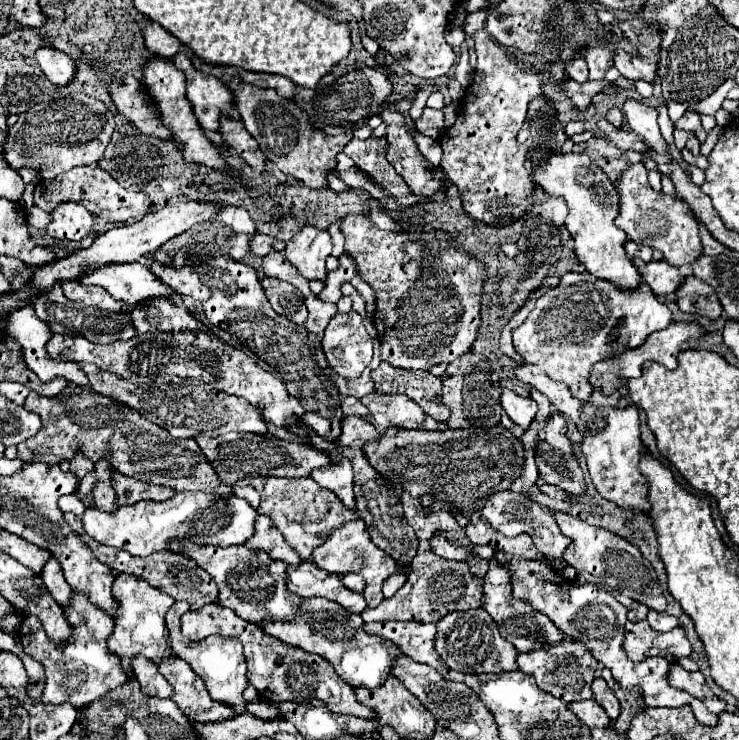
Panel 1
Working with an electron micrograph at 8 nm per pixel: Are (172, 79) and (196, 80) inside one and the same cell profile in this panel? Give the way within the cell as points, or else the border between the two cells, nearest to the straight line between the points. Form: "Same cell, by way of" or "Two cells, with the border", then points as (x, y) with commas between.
Two cells, with the border (167, 59), (184, 73), (186, 78), (186, 99), (190, 102), (193, 114), (196, 116), (197, 122), (203, 131)

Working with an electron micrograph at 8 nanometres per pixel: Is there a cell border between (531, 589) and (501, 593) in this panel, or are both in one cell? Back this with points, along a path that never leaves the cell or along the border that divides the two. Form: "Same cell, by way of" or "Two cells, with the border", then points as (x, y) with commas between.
Two cells, with the border (509, 569), (511, 571), (513, 596), (516, 599), (529, 603), (529, 606), (532, 606), (534, 611), (547, 615), (548, 619), (562, 631), (563, 636)

